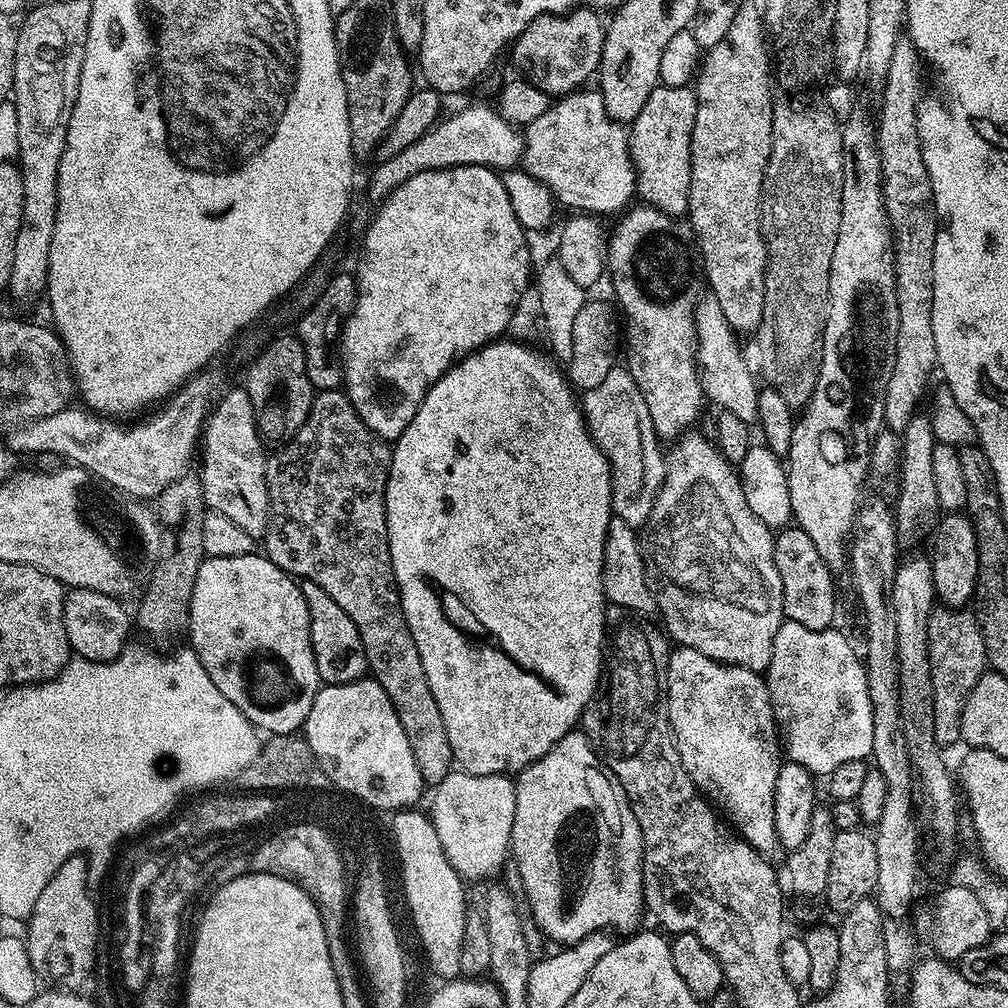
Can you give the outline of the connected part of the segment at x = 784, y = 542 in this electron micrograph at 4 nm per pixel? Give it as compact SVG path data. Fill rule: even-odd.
M795 526L781 528L774 536L774 566L782 578L782 602L787 619L806 626L806 630L826 630L833 627L836 616L836 584L828 564L822 562L810 534Z

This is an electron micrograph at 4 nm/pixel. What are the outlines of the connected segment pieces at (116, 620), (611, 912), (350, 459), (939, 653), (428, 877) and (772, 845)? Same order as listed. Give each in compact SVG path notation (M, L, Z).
M71 589L64 597L64 625L68 647L81 660L93 660L96 664L107 664L116 659L124 651L128 640L128 624L130 628L130 612L123 608L121 601L114 596L107 596L94 590Z
M573 730L566 733L547 752L542 754L530 766L526 766L515 777L516 805L514 806L514 830L512 831L511 859L516 859L516 872L520 875L520 884L524 887L524 896L532 907L532 916L536 924L556 943L556 946L569 946L579 943L580 940L594 934L611 930L613 933L632 934L641 927L640 915L645 915L644 907L644 843L642 842L642 830L638 826L638 818L634 818L634 810L617 782L604 767L600 756L596 753L596 747L590 742L590 738L582 730Z
M333 390L330 392L317 391L313 395L310 414L306 418L304 425L298 430L298 434L294 434L287 444L277 447L273 452L276 453L273 456L271 453L266 460L268 525L262 537L262 543L264 543L263 555L267 556L270 562L274 562L274 566L278 566L289 576L299 578L301 581L309 580L314 582L314 586L322 586L322 590L326 590L326 594L330 594L330 598L334 598L334 602L338 602L338 606L342 606L342 610L346 610L346 614L350 614L354 626L358 626L358 634L362 638L362 646L366 650L366 662L368 663L371 679L377 680L382 686L382 690L386 690L386 698L390 698L390 702L398 714L398 722L402 722L402 730L406 730L410 750L414 750L414 762L418 762L418 770L422 774L425 785L438 785L442 782L442 778L446 778L448 772L453 771L454 761L450 750L450 742L446 738L446 726L442 722L442 713L438 711L438 702L434 702L434 694L430 694L430 682L426 682L426 670L422 670L422 658L418 658L418 646L414 646L414 638L410 634L410 626L406 622L404 611L402 610L400 592L396 589L396 575L392 573L392 559L388 549L386 506L384 505L386 486L388 485L388 467L392 464L392 448L381 440L379 436L375 436L361 422L354 410L354 406L343 391Z
M937 606L928 623L928 661L932 679L932 706L934 708L934 738L937 744L961 743L960 719L966 698L974 690L974 682L986 670L988 655L982 642L982 630L975 615L964 608Z
M400 810L391 820L392 842L395 859L400 859L400 880L404 883L404 900L408 903L408 912L412 915L412 924L420 935L420 944L428 955L428 964L440 978L456 978L461 975L458 958L462 954L462 930L464 929L465 881L450 866L450 858L446 858L446 850L442 850L442 842L438 838L438 830L434 830L431 815L424 816L420 810Z
M673 647L668 653L668 724L672 728L672 738L676 741L676 749L682 758L682 766L701 793L710 798L711 803L726 817L727 823L743 836L747 844L754 846L754 850L758 850L763 856L775 857L775 852L781 851L782 848L780 835L774 822L774 782L778 782L778 770L782 763L782 741L778 735L765 677L759 672L751 672L742 666L719 664L716 660L706 658L706 654L698 654L698 650Z

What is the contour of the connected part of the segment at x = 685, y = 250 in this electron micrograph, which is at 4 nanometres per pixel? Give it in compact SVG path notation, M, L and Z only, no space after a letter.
M647 206L636 207L629 207L617 219L621 220L617 222L616 229L612 234L610 232L610 239L606 244L606 272L610 280L612 276L612 288L620 303L623 335L628 335L627 370L646 402L646 410L650 410L652 431L661 441L672 442L691 429L688 427L706 407L697 369L695 324L696 308L702 299L702 272L694 255L696 238L687 219L667 216L666 213Z

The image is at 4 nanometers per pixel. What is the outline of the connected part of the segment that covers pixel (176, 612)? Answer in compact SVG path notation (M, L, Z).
M185 474L173 484L166 486L155 501L154 511L159 523L165 529L176 531L176 548L172 548L156 564L152 572L152 581L144 592L136 612L134 608L134 624L140 627L147 643L156 650L172 650L176 643L185 639L190 614L190 598L194 594L194 578L198 578L198 566L206 559L202 546L202 522L206 505L204 491L199 475Z

